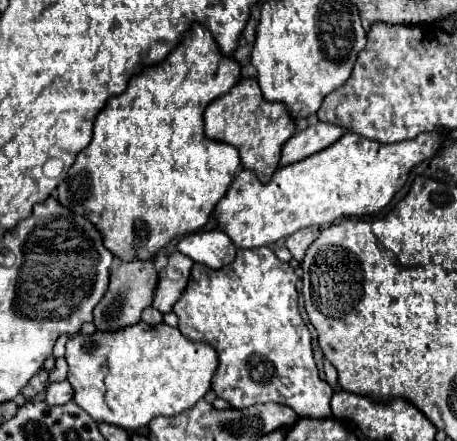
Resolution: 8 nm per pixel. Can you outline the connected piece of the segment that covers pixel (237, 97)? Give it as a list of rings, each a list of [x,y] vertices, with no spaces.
[[[242,78],[228,94],[214,100],[204,110],[204,134],[210,140],[226,142],[238,148],[242,166],[256,172],[260,182],[268,182],[278,168],[284,142],[296,132],[294,120],[282,104],[270,104],[262,98],[256,78]]]

